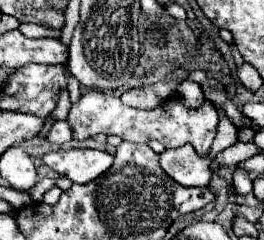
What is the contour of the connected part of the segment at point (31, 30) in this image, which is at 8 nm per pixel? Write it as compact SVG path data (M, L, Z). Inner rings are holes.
M21 24L19 32L25 34L27 38L61 38L61 30L49 30L41 28L37 24Z

